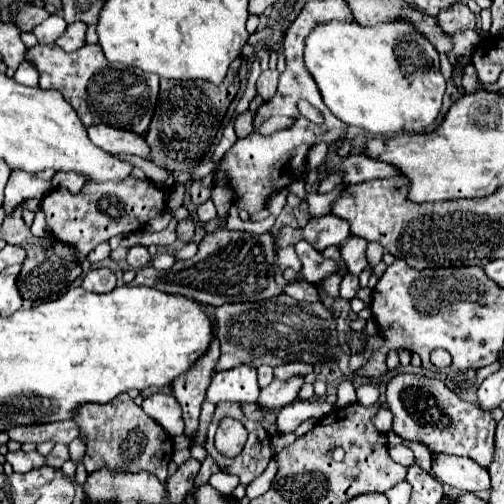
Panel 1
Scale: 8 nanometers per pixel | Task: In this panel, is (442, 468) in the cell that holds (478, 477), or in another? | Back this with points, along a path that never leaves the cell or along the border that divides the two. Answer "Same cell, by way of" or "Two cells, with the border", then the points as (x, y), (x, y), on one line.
Same cell, by way of (460, 474)

